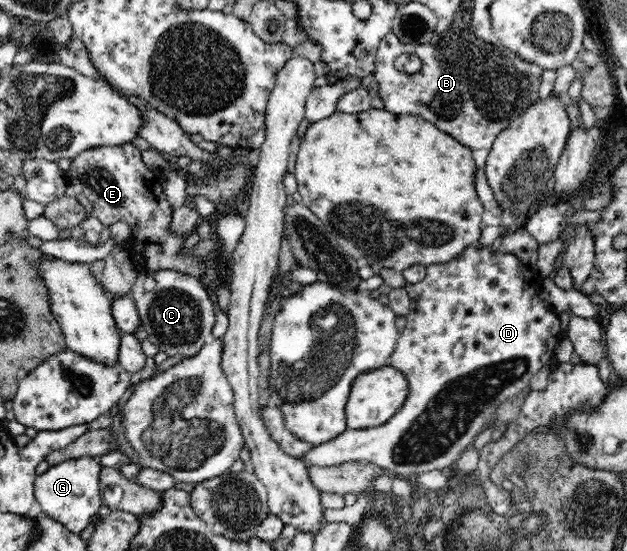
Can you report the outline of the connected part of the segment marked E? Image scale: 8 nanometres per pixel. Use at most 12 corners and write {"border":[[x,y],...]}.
{"border":[[131,142],[82,151],[71,194],[104,226],[130,225],[139,273],[213,287],[221,265],[180,253],[165,172]]}

